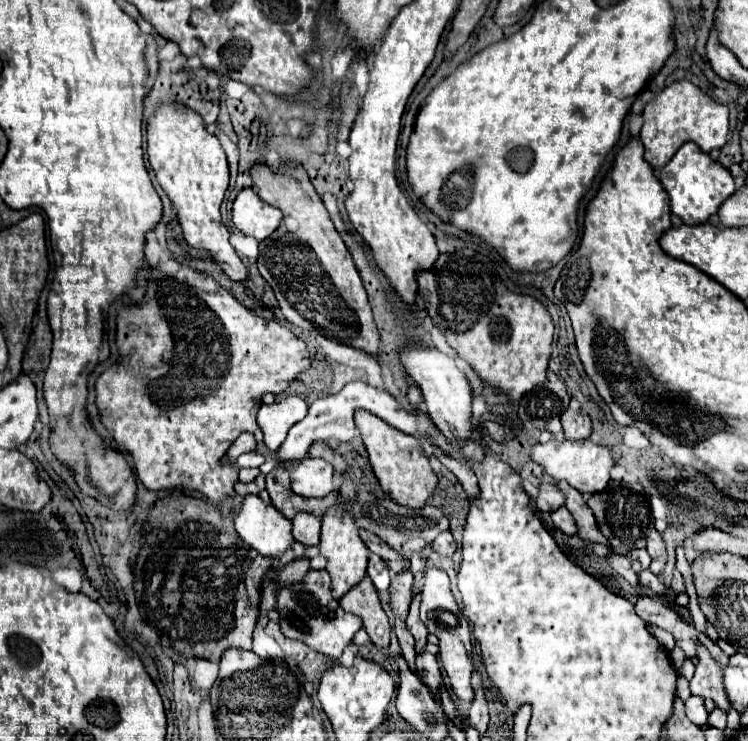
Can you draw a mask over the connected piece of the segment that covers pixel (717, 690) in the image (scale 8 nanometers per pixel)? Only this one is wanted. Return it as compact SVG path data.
M697 647L699 649L699 663L695 667L695 679L691 687L693 695L699 695L703 699L711 699L719 709L729 711L731 703L727 699L727 691L723 687L723 671L721 667L711 659L709 651L705 647Z

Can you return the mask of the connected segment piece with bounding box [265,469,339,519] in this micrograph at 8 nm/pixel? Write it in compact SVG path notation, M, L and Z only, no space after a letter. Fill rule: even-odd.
M273 469L265 475L267 479L267 493L271 497L271 503L287 517L293 519L299 511L307 511L315 515L317 519L323 517L323 511L329 507L335 507L335 499L339 499L339 489L335 493L323 497L323 499L303 499L295 495L289 489L289 471L287 469Z

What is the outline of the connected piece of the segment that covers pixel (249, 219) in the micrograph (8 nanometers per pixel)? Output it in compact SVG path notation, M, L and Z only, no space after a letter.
M251 187L241 189L237 199L233 201L235 227L245 235L255 237L257 241L269 237L279 227L281 219L283 219L281 211L261 201Z

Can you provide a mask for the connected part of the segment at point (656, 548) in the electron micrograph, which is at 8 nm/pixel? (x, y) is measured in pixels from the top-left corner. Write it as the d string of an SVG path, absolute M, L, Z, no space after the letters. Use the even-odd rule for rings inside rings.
M651 531L649 535L647 535L647 551L649 551L649 555L651 555L651 571L655 573L655 575L661 575L663 573L663 567L665 567L665 563L667 563L667 551L665 551L665 543L663 543L663 539L661 539L661 533L659 531Z

